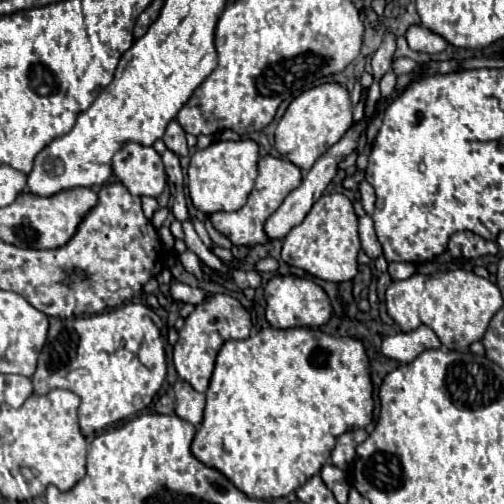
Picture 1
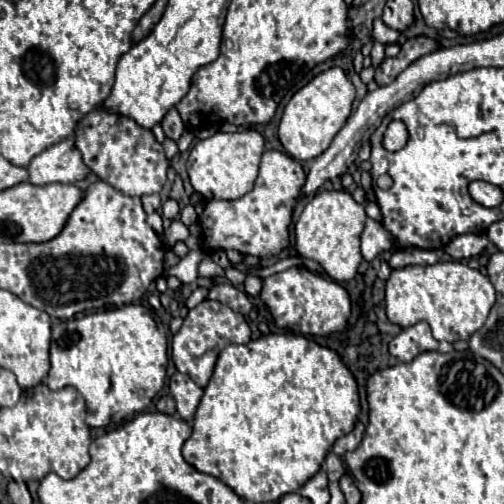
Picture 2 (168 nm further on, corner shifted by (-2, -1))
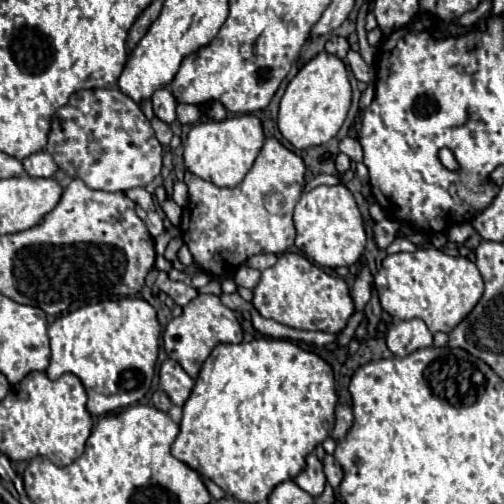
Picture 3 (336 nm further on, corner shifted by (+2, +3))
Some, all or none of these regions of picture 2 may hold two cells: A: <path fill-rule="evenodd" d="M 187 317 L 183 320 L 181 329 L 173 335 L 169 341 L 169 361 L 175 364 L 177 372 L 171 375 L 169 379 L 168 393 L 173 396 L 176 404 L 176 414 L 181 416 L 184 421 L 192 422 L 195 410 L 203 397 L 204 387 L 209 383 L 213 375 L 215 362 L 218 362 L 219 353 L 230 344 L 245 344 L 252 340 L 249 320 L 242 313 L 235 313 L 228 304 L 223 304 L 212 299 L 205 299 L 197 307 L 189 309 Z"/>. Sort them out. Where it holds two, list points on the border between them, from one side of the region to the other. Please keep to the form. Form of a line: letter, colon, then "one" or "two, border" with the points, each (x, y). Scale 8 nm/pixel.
A: two, border (177, 372), (185, 373), (203, 388)

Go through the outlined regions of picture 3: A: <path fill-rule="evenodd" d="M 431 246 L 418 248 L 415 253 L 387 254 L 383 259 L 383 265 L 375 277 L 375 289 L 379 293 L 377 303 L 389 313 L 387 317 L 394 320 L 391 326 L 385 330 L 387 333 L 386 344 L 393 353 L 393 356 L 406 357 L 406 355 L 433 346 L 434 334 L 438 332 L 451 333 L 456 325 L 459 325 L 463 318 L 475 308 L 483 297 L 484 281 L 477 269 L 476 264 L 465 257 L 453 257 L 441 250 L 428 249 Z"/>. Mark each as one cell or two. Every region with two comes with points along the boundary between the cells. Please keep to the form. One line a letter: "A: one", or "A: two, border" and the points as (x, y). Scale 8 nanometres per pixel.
A: two, border (394, 321), (420, 318), (433, 334)

